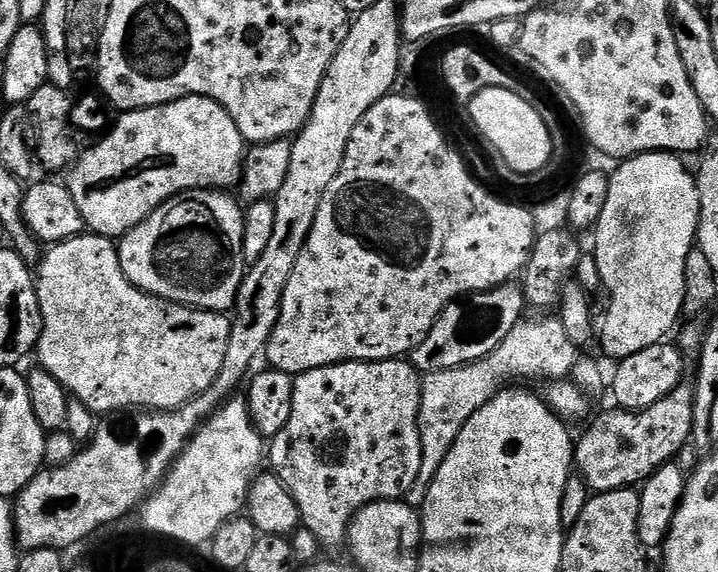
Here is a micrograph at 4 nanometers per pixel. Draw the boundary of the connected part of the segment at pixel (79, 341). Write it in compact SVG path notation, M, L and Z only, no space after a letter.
M81 234L64 240L60 244L51 245L41 255L38 267L34 272L34 279L36 297L40 307L40 341L36 344L35 359L40 359L37 360L39 367L54 374L54 378L58 378L58 382L62 382L62 386L68 391L71 399L81 400L93 414L120 414L125 410L171 412L182 407L183 404L189 404L196 396L202 396L218 378L218 374L222 370L222 362L226 362L226 350L230 346L230 330L232 329L231 319L222 312L208 312L204 308L190 308L187 304L175 304L172 300L152 296L148 292L143 292L141 288L134 287L122 270L117 245L109 237Z

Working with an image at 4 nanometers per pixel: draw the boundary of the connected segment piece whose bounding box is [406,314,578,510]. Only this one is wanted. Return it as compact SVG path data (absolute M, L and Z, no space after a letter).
M548 314L537 316L540 316L537 320L519 320L514 330L510 330L510 334L502 338L502 346L498 346L498 350L494 350L486 358L450 370L438 370L423 377L420 385L422 466L406 497L406 503L412 508L423 509L426 494L442 462L446 462L450 446L454 446L458 434L462 434L462 426L466 426L474 413L486 406L486 402L490 402L490 398L501 391L502 385L512 381L524 382L520 380L560 382L571 377L572 367L578 359L576 346L570 342L570 338L566 338L566 330L562 330L562 322L558 318L552 317L551 320Z

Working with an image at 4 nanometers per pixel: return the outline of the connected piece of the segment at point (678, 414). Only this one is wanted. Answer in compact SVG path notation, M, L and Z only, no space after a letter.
M676 387L662 402L641 412L604 412L574 444L574 468L589 493L636 488L664 464L671 464L692 438L691 387Z

